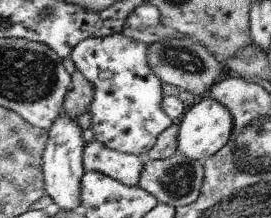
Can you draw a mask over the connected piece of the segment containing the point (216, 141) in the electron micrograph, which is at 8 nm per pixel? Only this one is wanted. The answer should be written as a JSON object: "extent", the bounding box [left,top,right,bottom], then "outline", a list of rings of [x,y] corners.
{"extent":[176,95,232,163],"outline":[[[207,95],[200,97],[196,104],[188,107],[182,114],[182,117],[176,122],[176,151],[189,158],[202,163],[209,156],[213,156],[217,150],[225,146],[229,140],[229,133],[232,129],[231,115],[227,112],[225,106],[215,102]]]}

